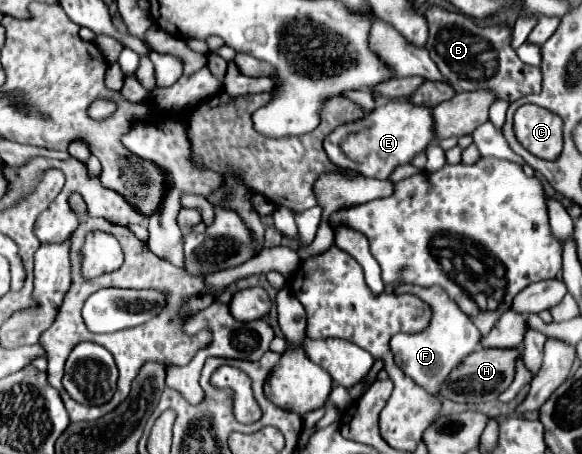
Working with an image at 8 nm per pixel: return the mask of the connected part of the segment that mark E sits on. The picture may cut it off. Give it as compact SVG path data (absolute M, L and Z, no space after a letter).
M388 102L382 106L378 104L372 112L364 114L362 120L336 128L324 140L324 150L336 166L358 170L368 178L386 180L398 166L410 164L420 152L424 152L432 140L432 108L414 106L412 102Z

